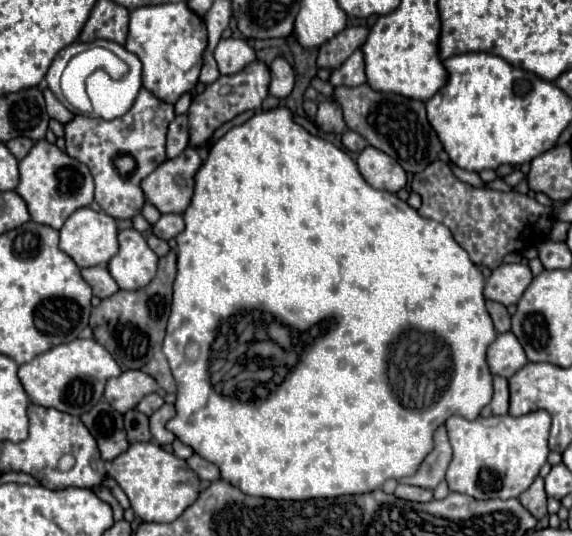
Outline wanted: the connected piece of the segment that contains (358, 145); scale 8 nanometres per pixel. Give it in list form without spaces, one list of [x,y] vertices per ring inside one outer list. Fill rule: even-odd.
[[[345,130],[341,142],[349,152],[361,152],[367,146],[367,140],[363,136],[359,136],[357,132],[353,132],[353,130]]]

